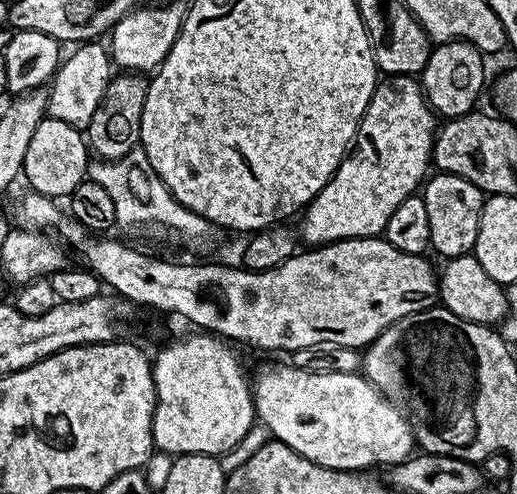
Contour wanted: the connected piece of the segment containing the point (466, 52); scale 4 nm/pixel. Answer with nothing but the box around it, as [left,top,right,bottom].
[418,41,485,119]

